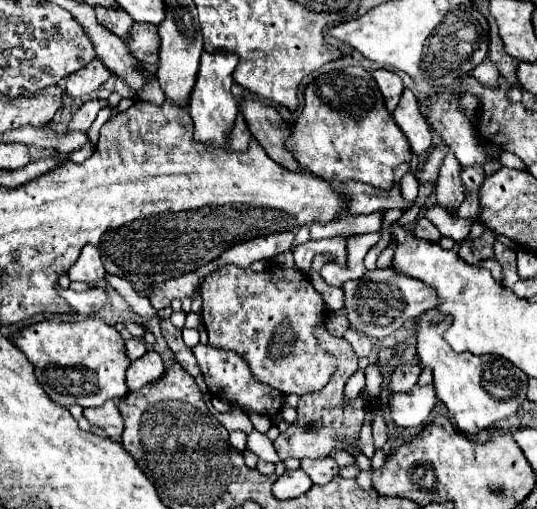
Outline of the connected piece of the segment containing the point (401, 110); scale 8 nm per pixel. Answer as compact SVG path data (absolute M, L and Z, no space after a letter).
M409 89L403 91L403 97L393 111L393 119L407 137L413 155L421 155L431 145L431 129L419 111L419 101Z

